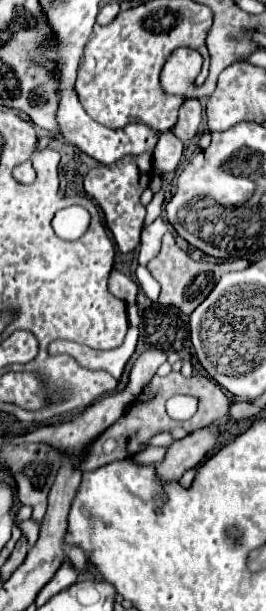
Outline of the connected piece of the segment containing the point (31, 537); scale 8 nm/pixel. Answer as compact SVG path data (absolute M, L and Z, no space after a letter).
M29 519L27 521L23 521L20 523L19 528L26 535L28 542L36 543L39 538L40 526L35 525L38 524L33 519Z

